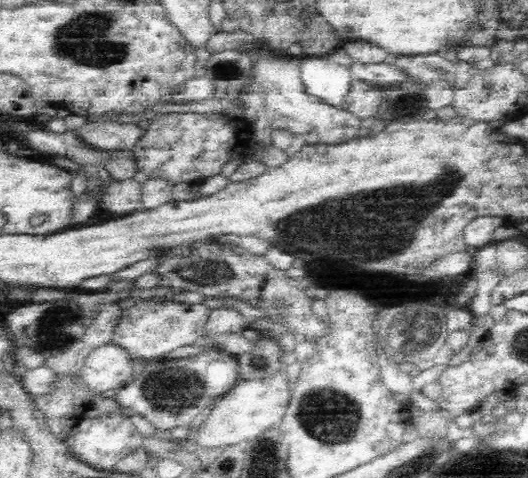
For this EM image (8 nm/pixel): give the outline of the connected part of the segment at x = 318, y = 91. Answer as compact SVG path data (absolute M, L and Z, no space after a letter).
M339 55L302 59L299 61L299 74L306 93L336 108L341 106L345 93L356 84L348 73L344 58Z

